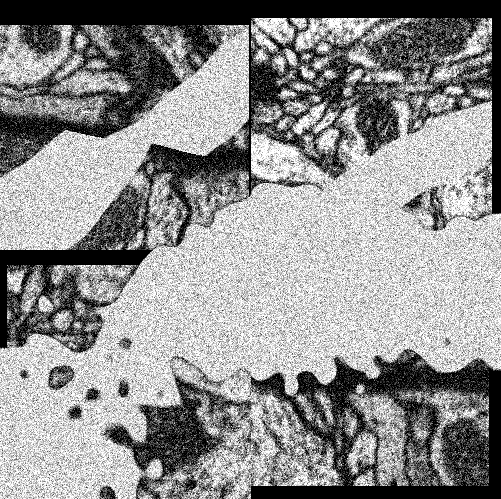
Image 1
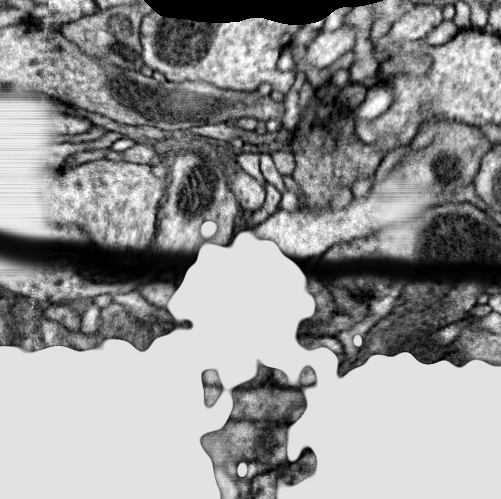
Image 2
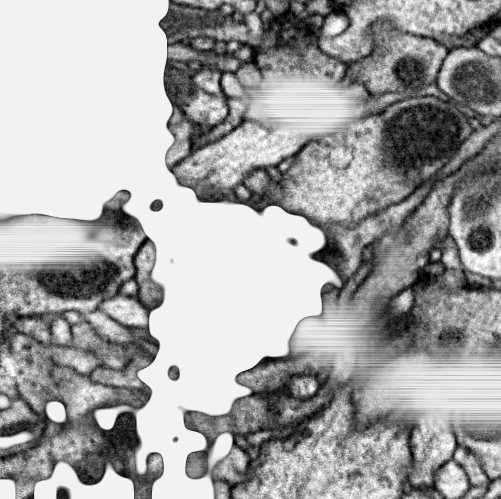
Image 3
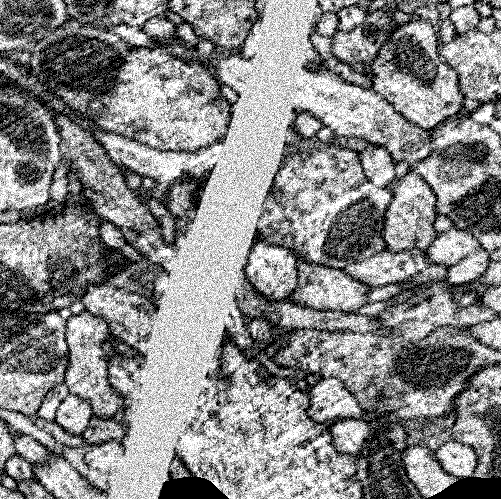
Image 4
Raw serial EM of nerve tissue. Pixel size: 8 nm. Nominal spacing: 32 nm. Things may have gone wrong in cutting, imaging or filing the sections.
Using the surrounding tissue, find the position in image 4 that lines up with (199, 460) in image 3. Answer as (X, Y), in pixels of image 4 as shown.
(364, 395)

